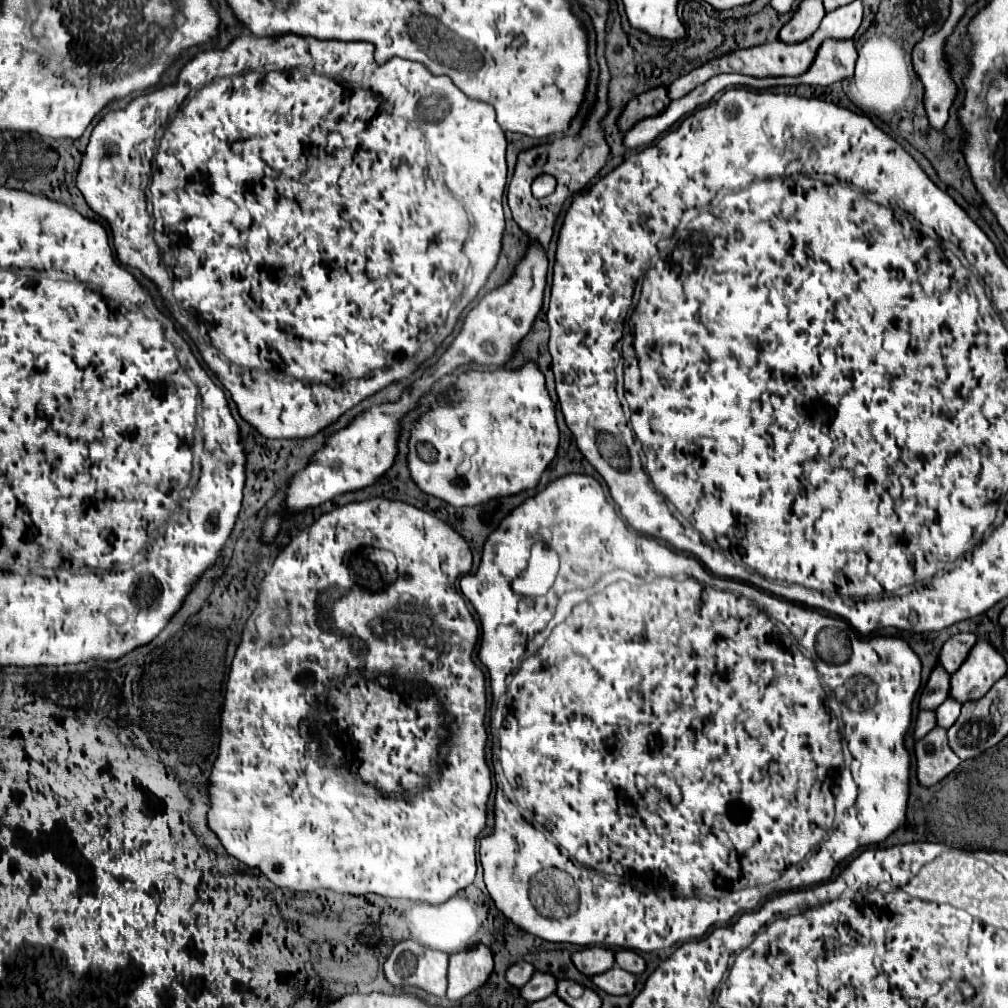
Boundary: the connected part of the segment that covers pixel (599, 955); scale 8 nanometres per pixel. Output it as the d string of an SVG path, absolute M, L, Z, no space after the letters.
M593 946L593 948L585 948L581 952L575 952L571 956L571 960L581 974L595 976L595 974L607 972L615 966L615 952L609 948Z

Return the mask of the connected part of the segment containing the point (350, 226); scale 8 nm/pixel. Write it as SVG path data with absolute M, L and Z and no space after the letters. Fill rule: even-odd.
M277 34L263 38L239 36L227 48L197 52L179 70L175 84L137 96L121 110L107 112L93 128L87 152L83 154L79 166L77 188L81 190L87 206L111 226L119 262L137 268L157 286L163 306L175 314L175 320L197 344L205 364L213 370L223 388L229 390L241 418L261 436L271 440L311 438L319 430L335 424L347 410L365 398L397 380L409 378L418 364L430 358L454 330L462 312L449 312L449 308L461 296L465 276L469 304L485 286L499 260L505 232L501 196L507 184L507 138L495 122L493 106L467 98L449 76L435 76L425 64L391 58L379 66L373 58L373 50L375 48L369 42L317 40L309 36ZM149 180L151 214L145 208L145 188Z

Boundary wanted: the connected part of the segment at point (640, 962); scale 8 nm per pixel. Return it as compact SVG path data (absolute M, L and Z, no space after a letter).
M619 950L617 952L617 966L627 972L633 972L633 974L643 974L647 968L647 962L633 950Z

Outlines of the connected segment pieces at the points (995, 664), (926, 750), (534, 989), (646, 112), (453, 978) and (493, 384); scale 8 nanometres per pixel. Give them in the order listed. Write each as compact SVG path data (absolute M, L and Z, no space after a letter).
M981 638L969 652L965 664L961 664L961 668L951 676L949 696L961 702L981 698L1005 674L1005 656L989 640Z
M935 726L925 738L917 740L915 756L917 756L917 778L923 786L937 784L961 764L961 760L949 746L947 730L941 726Z
M535 972L529 984L521 988L521 996L527 1002L543 1000L545 996L551 996L557 992L557 978L551 972Z
M659 86L659 88L647 90L647 92L639 94L637 98L633 98L627 104L625 112L619 118L619 128L623 132L627 132L639 120L645 120L645 118L651 118L651 116L659 116L669 104L671 104L671 98L669 98L667 86Z
M475 944L467 950L451 954L447 998L451 1002L461 1000L471 990L485 984L491 970L493 970L493 956L485 944Z
M527 362L521 370L513 370L513 372L505 370L505 368L483 370L483 372L481 370L473 370L469 374L461 374L457 378L457 390L453 392L449 402L439 402L437 406L433 406L419 420L419 424L415 424L415 430L413 430L411 440L409 440L409 470L411 470L411 478L417 482L417 486L423 492L427 492L431 496L437 496L437 498L445 500L451 506L477 506L477 504L483 504L483 502L493 500L493 498L501 498L501 496L509 496L509 494L517 494L521 490L533 488L539 482L539 476L543 474L543 470L555 458L557 444L559 444L559 430L557 430L557 424L555 424L555 408L553 408L553 402L551 402L551 398L547 394L545 378L537 370L535 364Z

